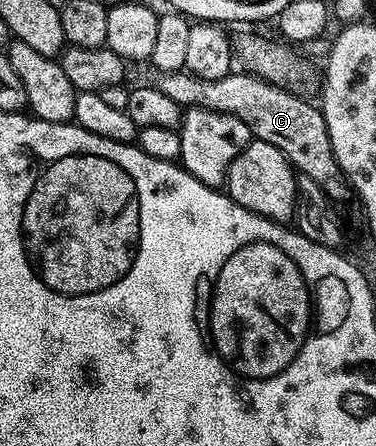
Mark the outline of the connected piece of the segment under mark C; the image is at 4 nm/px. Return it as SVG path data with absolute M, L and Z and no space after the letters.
M177 72L163 75L159 80L160 90L182 108L197 106L242 120L242 124L250 128L253 139L274 144L274 148L281 150L303 177L305 174L330 197L337 198L340 202L353 197L354 191L348 181L348 175L344 173L332 151L324 111L319 105L243 72L233 72L218 80L202 80L186 72Z

